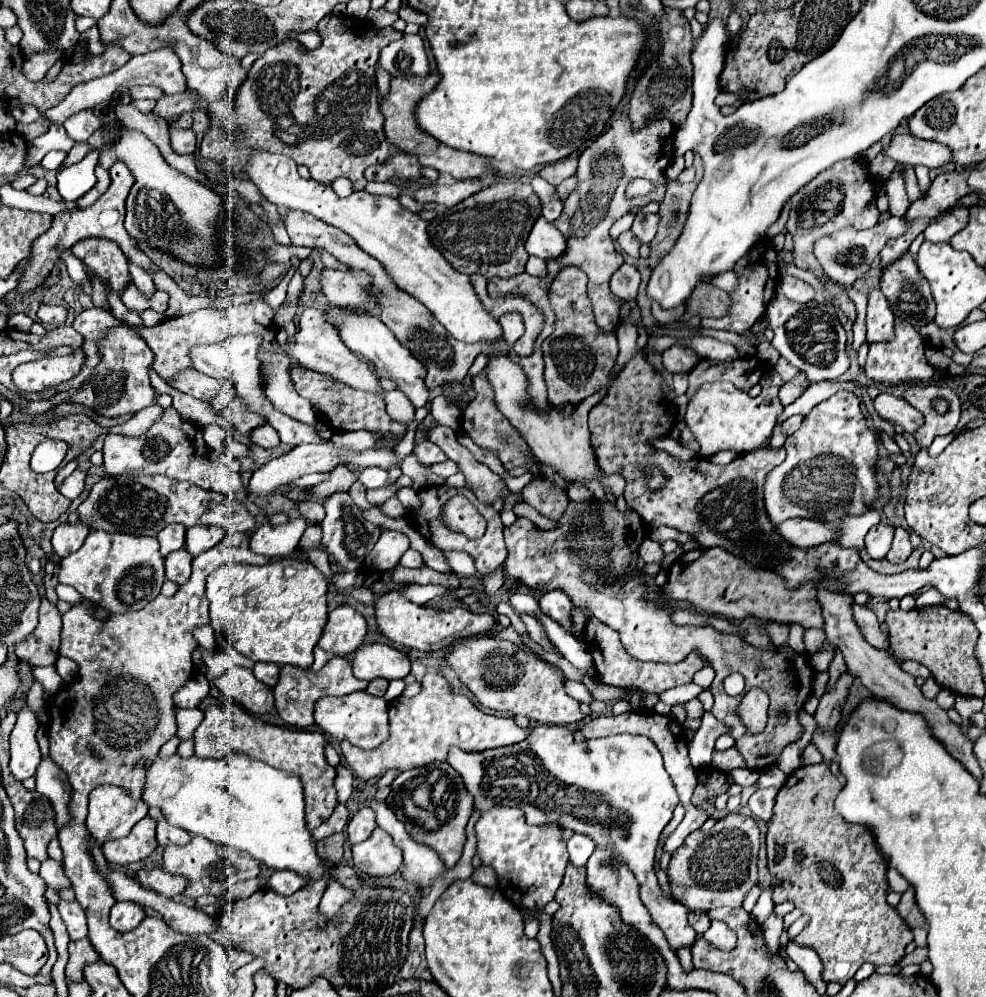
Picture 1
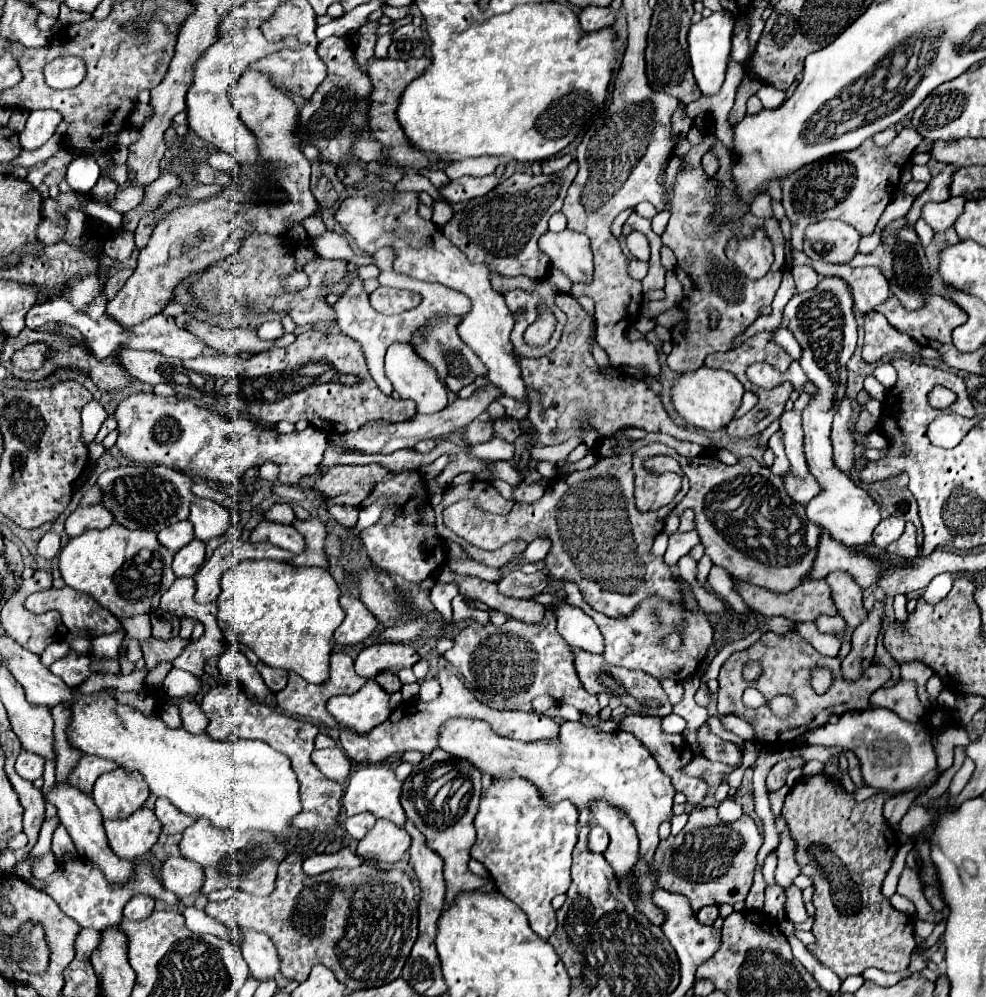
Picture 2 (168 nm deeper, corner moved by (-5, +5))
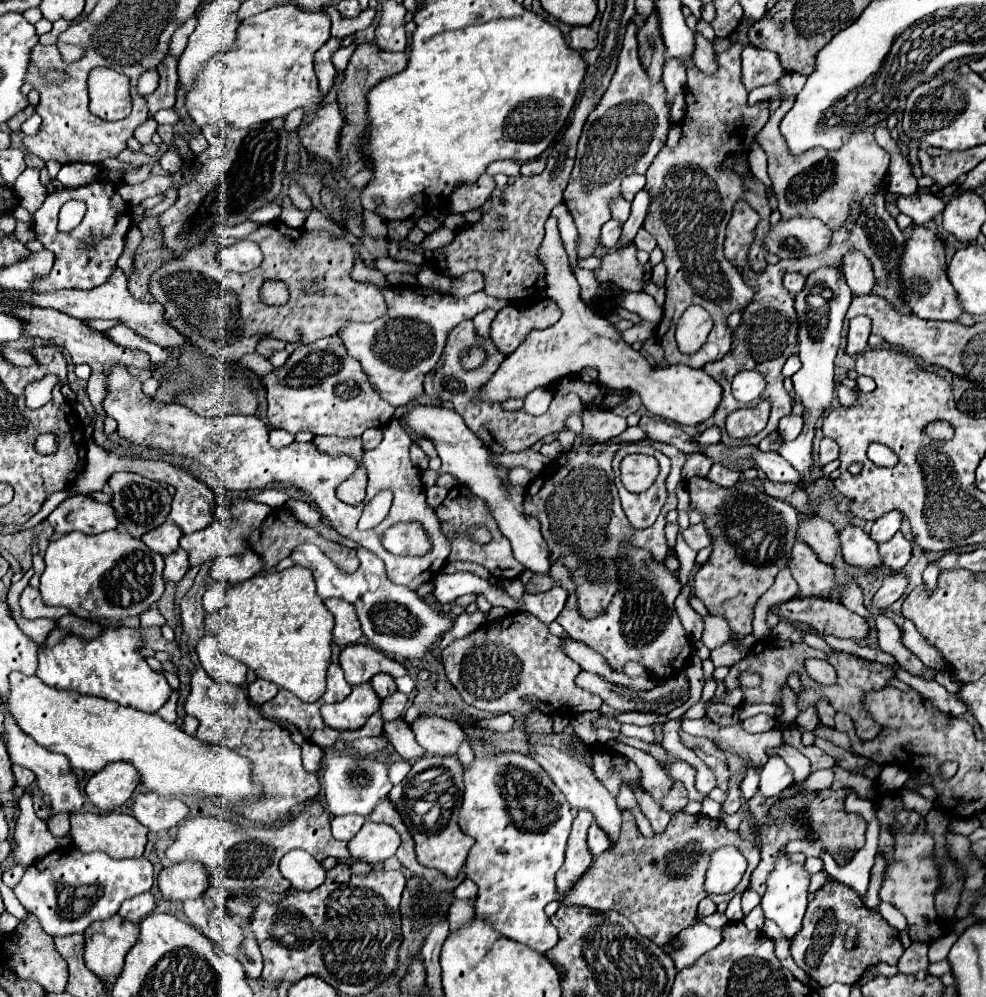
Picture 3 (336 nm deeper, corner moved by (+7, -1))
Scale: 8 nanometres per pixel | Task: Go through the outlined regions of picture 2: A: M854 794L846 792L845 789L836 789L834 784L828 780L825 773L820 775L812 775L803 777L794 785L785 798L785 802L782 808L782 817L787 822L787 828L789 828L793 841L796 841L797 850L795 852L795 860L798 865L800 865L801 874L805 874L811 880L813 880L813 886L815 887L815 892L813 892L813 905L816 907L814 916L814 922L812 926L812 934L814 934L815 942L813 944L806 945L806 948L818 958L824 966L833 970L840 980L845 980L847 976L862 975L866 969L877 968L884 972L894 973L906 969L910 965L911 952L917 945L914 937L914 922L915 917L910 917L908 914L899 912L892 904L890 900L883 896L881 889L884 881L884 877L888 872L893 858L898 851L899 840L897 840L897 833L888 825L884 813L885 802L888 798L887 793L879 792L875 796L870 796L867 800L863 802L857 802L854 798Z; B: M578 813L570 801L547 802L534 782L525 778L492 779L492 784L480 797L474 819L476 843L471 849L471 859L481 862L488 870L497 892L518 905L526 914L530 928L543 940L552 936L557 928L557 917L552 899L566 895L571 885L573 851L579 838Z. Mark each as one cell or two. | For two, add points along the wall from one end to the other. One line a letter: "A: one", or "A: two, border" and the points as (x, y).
A: one
B: one

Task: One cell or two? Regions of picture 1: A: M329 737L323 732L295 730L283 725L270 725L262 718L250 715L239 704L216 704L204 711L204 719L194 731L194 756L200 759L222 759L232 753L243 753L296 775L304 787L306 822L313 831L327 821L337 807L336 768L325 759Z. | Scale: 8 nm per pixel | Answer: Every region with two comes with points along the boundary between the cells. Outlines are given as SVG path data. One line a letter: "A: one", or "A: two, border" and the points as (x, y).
A: one

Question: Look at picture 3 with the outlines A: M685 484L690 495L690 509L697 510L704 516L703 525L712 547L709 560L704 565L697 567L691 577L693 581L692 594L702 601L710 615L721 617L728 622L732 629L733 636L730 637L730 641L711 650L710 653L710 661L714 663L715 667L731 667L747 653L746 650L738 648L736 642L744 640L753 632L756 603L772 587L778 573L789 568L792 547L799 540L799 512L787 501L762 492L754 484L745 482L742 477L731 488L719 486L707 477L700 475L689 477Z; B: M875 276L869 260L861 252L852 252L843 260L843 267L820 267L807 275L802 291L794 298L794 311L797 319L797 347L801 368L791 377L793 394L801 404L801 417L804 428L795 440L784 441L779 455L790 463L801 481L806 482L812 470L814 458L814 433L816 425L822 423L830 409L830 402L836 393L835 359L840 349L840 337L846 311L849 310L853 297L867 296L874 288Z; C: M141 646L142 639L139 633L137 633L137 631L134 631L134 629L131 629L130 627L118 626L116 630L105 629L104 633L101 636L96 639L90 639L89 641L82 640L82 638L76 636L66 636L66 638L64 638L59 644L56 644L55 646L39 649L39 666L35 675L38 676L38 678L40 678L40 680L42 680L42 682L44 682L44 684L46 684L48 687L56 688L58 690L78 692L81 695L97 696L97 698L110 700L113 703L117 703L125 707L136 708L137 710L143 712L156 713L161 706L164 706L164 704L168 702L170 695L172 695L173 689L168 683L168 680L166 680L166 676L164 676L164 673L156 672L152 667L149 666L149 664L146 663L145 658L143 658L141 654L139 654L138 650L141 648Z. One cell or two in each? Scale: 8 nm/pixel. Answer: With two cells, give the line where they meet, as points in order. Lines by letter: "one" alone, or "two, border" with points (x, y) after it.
A: one
B: two, border (842, 268), (842, 277), (853, 296)
C: one

